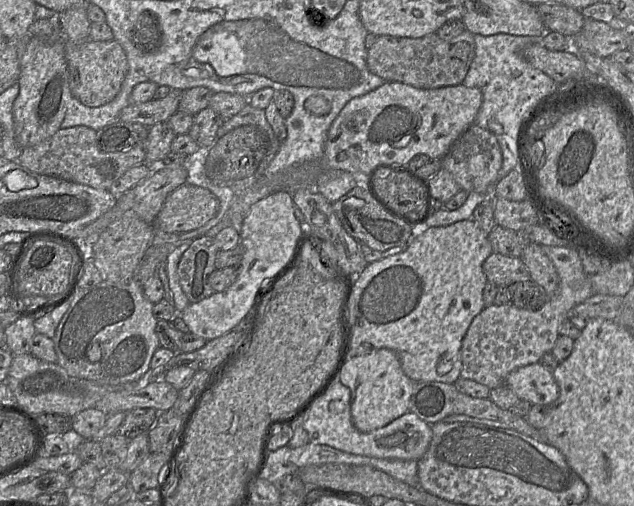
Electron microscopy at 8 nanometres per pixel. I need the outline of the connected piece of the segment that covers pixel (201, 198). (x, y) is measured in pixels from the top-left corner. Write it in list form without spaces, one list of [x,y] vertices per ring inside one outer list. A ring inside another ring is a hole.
[[[185,183],[167,196],[152,225],[154,231],[189,232],[205,225],[218,209],[219,200],[208,189]]]

